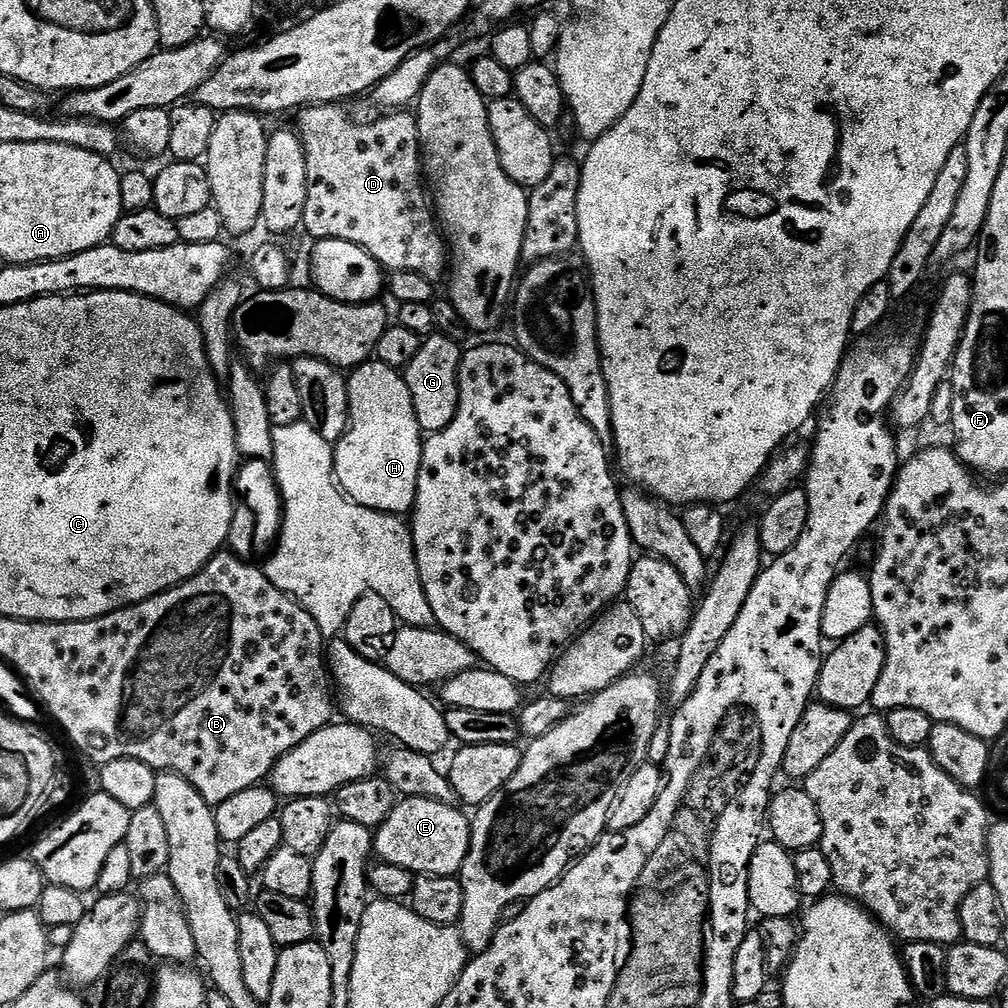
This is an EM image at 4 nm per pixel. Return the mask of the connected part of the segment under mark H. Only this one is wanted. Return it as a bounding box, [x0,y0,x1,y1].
[332,359,424,514]

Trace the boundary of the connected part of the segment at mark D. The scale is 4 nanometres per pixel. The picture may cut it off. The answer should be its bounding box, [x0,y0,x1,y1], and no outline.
[294,104,450,282]

